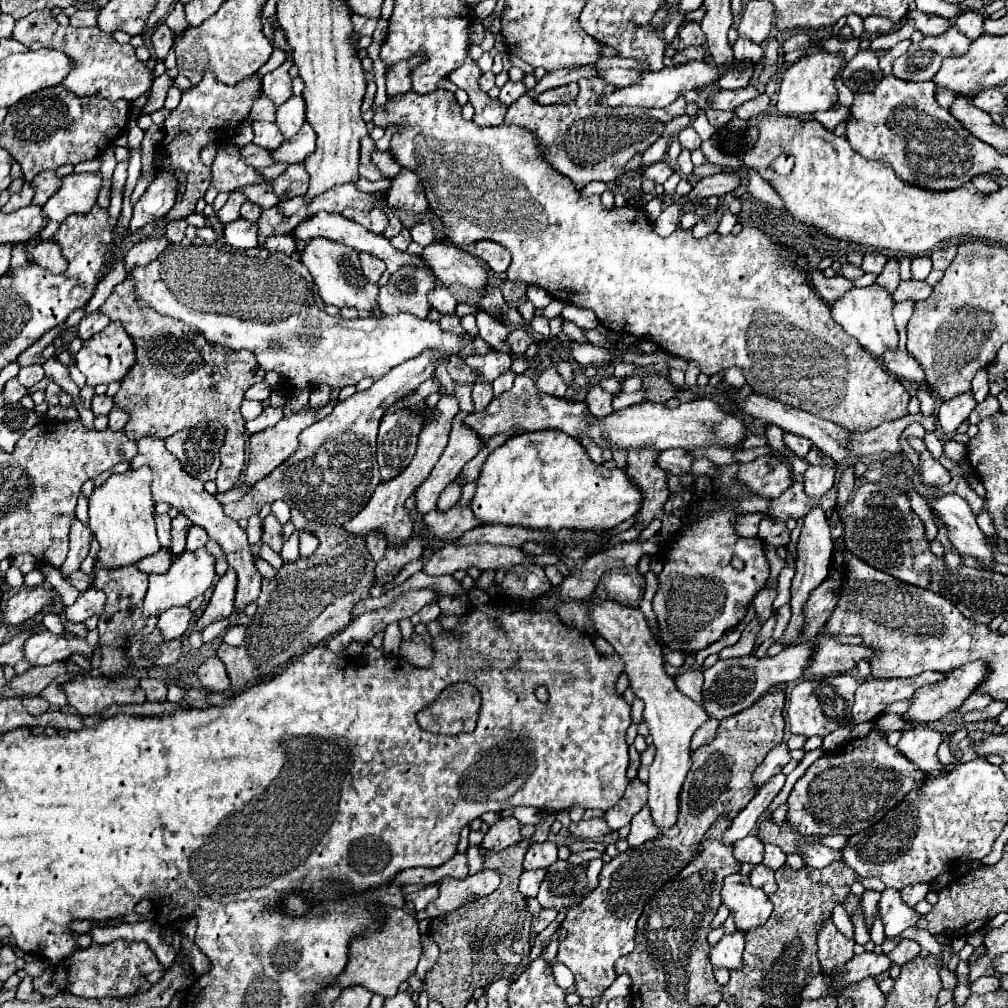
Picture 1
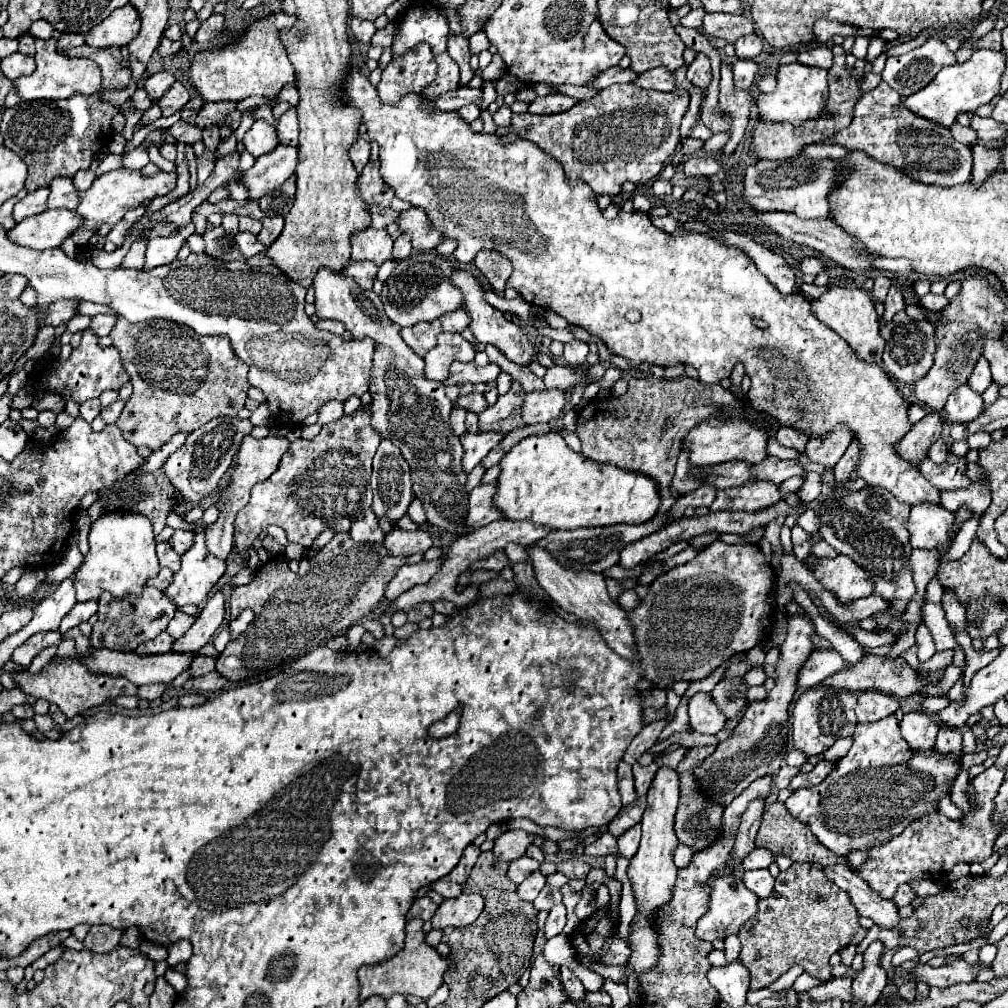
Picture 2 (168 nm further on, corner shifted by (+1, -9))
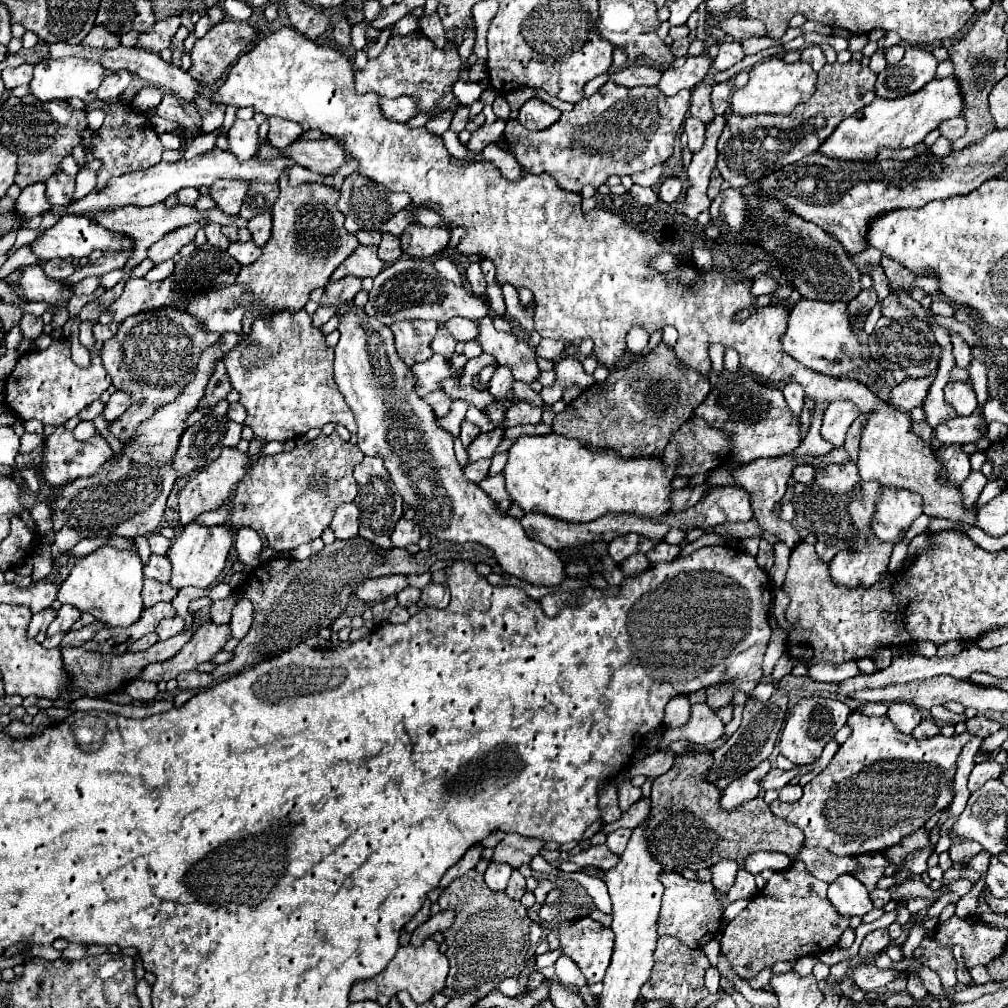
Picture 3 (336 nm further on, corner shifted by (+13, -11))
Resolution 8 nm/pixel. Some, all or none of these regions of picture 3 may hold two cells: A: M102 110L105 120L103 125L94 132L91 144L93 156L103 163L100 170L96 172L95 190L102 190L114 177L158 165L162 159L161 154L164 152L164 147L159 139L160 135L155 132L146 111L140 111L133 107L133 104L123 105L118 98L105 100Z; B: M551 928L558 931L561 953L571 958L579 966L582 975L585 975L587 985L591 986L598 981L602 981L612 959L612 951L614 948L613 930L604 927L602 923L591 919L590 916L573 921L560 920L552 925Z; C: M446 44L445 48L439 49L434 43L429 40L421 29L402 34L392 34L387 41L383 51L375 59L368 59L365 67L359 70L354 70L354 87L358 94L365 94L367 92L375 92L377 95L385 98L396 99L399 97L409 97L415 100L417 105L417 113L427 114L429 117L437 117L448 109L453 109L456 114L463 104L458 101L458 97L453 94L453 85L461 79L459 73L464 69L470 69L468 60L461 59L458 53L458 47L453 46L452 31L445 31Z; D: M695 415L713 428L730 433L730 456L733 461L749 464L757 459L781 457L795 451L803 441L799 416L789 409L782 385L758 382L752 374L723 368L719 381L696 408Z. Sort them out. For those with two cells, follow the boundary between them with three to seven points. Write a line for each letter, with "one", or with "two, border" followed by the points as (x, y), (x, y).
A: one
B: one
C: one
D: one

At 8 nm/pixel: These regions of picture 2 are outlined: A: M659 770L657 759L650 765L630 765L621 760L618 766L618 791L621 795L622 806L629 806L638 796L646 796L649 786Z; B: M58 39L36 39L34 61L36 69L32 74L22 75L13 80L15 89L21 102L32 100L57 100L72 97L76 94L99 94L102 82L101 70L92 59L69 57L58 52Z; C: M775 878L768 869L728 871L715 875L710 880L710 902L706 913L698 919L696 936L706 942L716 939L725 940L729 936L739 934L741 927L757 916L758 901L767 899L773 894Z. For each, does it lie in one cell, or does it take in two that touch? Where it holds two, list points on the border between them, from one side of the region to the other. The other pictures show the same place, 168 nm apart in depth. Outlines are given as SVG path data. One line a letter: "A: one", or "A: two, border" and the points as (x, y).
A: two, border (632, 766), (634, 791), (637, 796)
B: one
C: two, border (741, 871), (741, 878), (744, 884), (759, 899)

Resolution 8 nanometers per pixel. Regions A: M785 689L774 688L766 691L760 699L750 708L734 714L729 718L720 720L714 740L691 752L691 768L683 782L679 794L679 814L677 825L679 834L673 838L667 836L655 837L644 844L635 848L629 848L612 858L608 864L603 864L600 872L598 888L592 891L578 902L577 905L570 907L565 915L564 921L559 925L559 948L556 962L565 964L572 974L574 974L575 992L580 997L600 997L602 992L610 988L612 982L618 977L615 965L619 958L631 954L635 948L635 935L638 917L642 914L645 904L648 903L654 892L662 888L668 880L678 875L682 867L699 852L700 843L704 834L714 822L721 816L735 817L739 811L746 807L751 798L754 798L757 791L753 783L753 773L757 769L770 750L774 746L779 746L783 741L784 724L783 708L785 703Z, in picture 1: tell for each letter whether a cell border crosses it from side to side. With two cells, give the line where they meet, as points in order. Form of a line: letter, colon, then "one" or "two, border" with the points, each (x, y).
A: one

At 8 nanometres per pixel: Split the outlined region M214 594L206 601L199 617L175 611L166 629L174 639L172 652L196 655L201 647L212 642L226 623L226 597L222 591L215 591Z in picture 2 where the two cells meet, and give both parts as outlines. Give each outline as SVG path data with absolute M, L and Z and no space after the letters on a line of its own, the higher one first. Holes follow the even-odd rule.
M215 591L215 595L206 601L205 607L195 623L187 630L187 633L174 640L172 652L191 653L196 655L198 651L212 642L218 631L226 623L227 606L226 597L222 591Z
M176 610L172 619L167 624L166 630L169 632L169 635L176 640L185 635L195 621L195 616L189 616L183 613L183 611Z

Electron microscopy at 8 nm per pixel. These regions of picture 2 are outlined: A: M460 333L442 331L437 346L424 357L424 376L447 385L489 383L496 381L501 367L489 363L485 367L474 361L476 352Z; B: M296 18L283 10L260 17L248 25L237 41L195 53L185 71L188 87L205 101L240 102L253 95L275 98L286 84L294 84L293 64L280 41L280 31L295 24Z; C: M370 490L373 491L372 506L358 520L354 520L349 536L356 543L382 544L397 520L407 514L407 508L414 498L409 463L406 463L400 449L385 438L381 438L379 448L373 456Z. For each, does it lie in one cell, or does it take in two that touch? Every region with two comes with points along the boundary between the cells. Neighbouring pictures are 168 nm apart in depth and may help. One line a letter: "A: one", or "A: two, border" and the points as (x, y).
A: two, border (473, 361), (456, 360), (448, 368), (448, 375), (443, 380), (444, 382)
B: one
C: two, border (370, 509), (377, 518), (377, 524), (385, 534)

